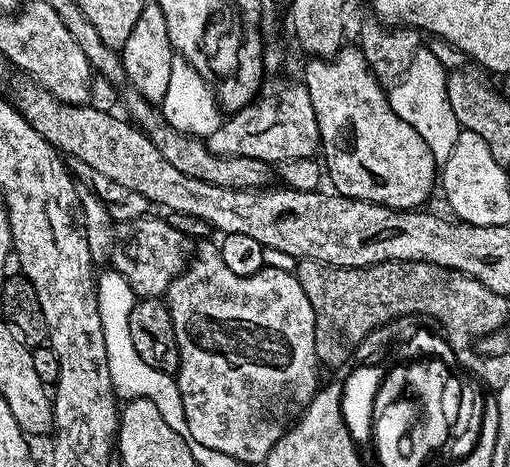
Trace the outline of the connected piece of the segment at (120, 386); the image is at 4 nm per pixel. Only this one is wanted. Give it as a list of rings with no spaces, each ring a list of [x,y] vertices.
[[[107,267],[98,274],[95,294],[99,304],[101,327],[105,331],[105,355],[109,363],[109,379],[111,386],[115,388],[116,398],[128,402],[144,397],[153,403],[153,407],[157,407],[157,411],[161,411],[165,423],[169,423],[173,431],[186,434],[187,424],[178,380],[170,373],[149,367],[149,363],[145,363],[145,359],[141,359],[141,355],[137,355],[137,350],[133,347],[133,338],[129,335],[129,311],[133,311],[137,300],[133,287],[127,282],[125,275],[121,275],[114,267]]]

